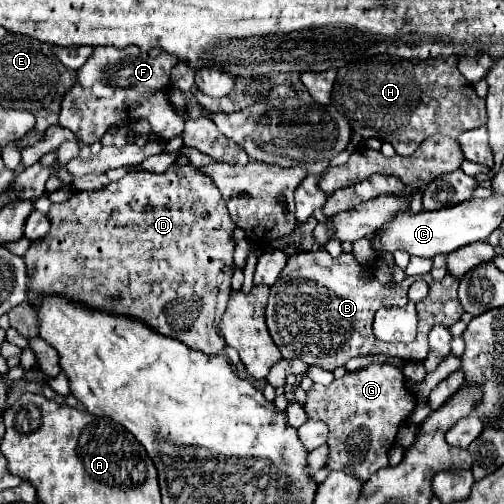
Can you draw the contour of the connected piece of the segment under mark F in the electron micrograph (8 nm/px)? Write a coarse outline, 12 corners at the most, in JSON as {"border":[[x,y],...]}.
{"border":[[95,48],[61,102],[85,144],[147,118],[163,140],[185,120],[165,94],[177,56]]}

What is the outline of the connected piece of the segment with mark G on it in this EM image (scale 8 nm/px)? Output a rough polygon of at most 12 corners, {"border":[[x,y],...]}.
{"border":[[369,364],[315,384],[305,412],[329,428],[325,468],[361,482],[415,408],[405,376]]}

